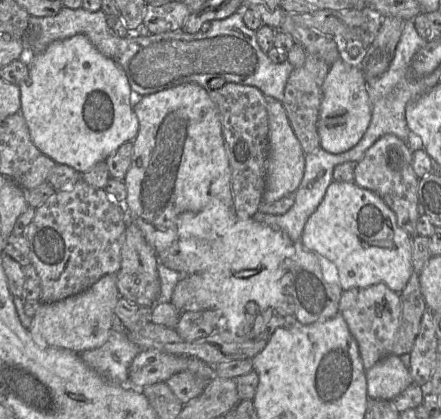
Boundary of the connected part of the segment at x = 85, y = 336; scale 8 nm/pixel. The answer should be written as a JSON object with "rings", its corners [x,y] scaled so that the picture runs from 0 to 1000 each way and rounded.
{"rings":[[[243,654],[177,702],[127,721],[98,721],[70,759],[73,766],[63,788],[79,811],[93,809],[113,828],[156,833],[177,845],[195,835],[224,831],[245,811],[261,754],[259,737],[270,709],[263,654]]]}

